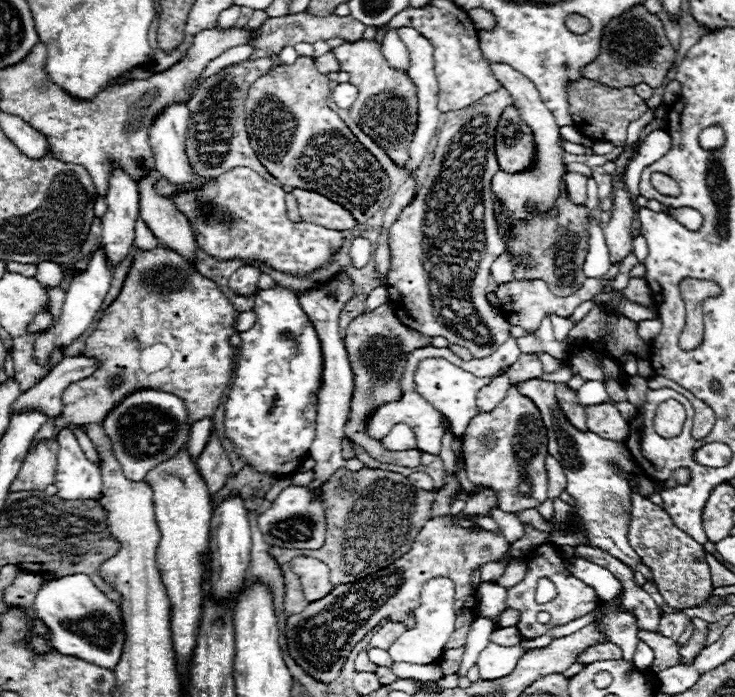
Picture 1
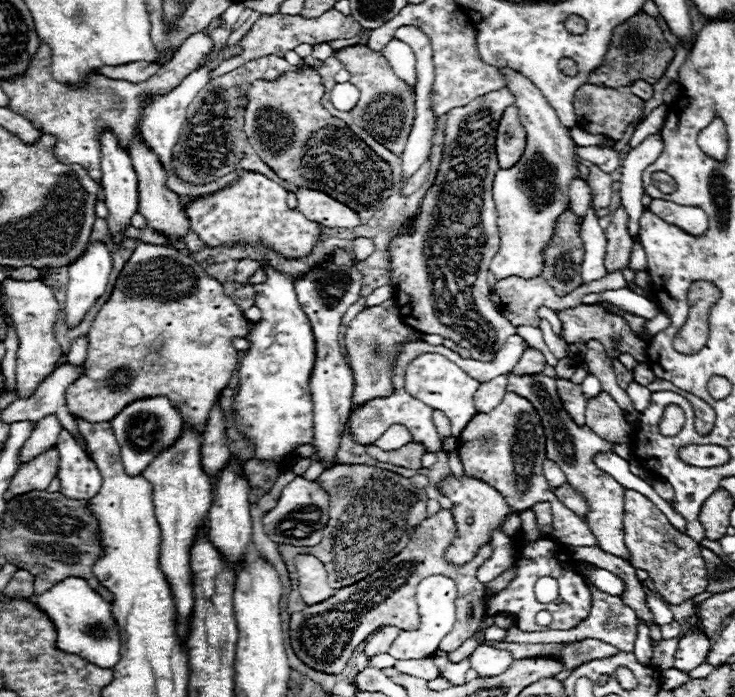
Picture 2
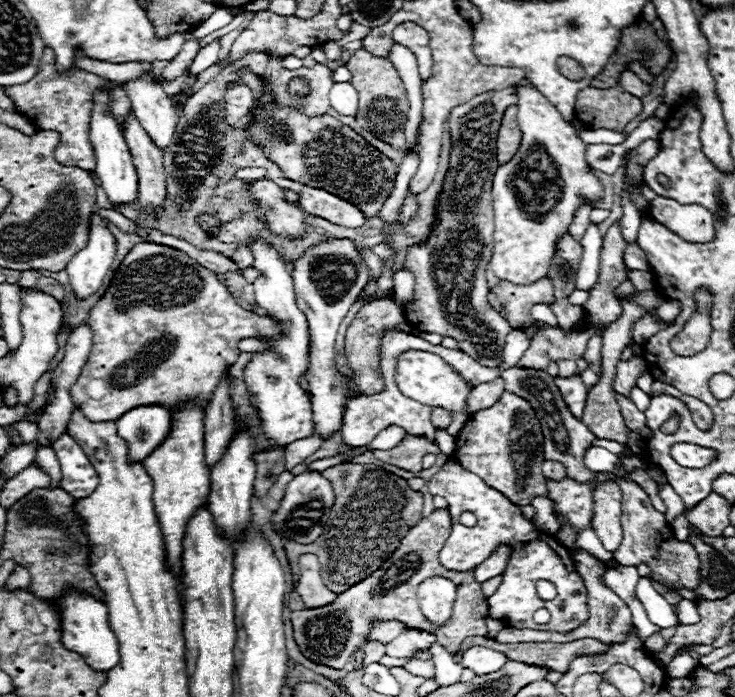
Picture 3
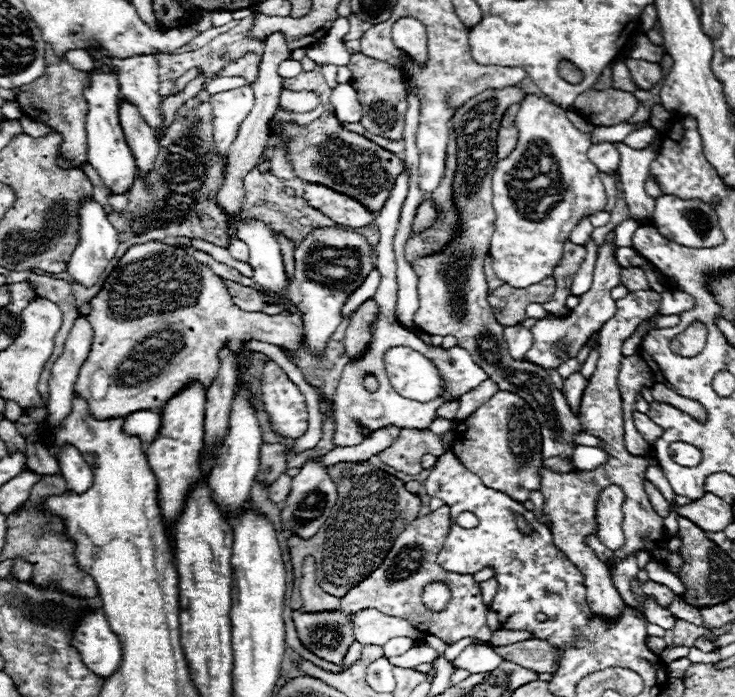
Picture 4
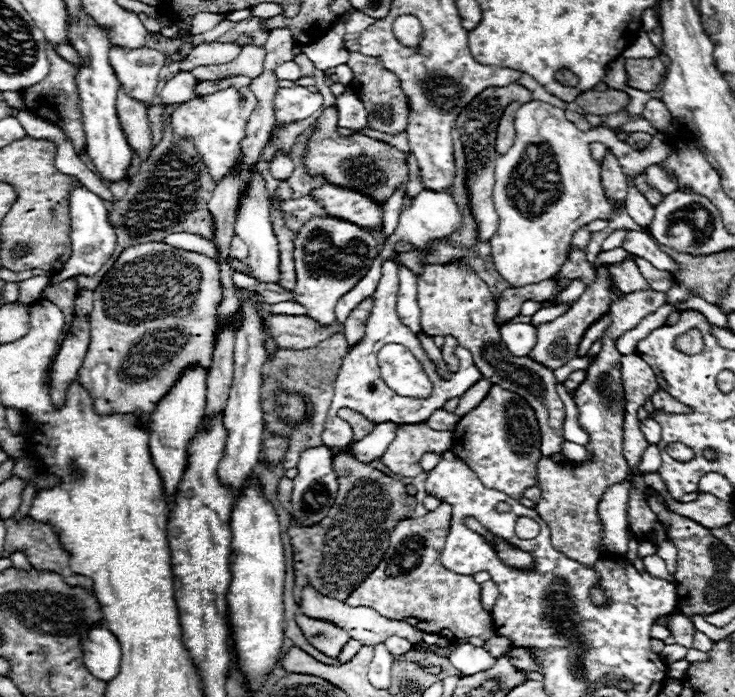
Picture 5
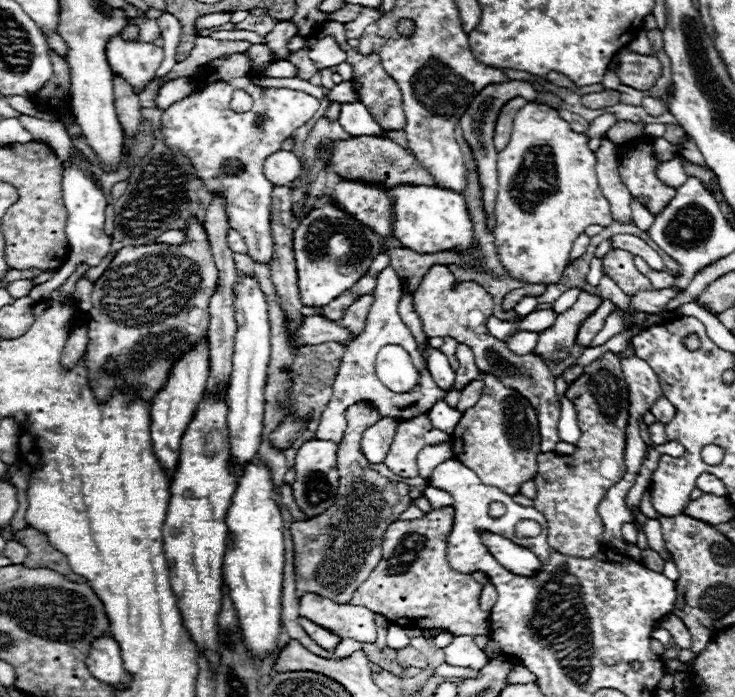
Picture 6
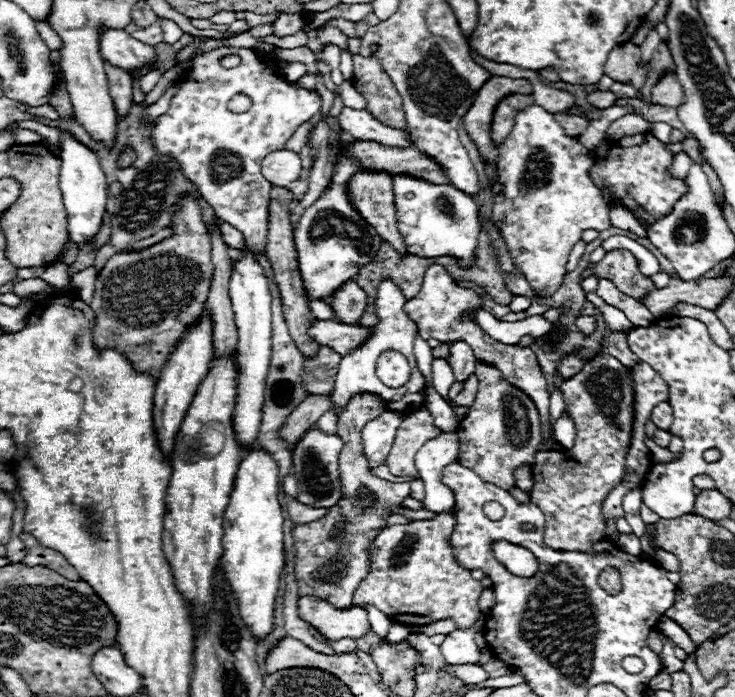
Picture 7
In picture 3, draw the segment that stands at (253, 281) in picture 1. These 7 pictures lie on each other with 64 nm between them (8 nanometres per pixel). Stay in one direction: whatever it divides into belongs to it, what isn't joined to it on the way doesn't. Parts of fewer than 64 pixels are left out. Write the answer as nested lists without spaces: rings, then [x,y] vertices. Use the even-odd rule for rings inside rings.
[[[240,248],[240,250],[234,254],[232,260],[236,262],[236,266],[238,266],[240,270],[244,270],[244,268],[252,268],[252,264],[254,264],[252,252],[250,252],[248,248]]]

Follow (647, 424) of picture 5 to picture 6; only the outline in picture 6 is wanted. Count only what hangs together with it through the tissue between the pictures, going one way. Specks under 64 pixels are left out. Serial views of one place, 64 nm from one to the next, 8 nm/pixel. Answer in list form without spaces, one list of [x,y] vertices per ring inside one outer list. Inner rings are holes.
[[[654,422],[648,426],[648,434],[650,434],[650,440],[654,444],[666,444],[666,434],[664,434],[664,426],[660,422]]]

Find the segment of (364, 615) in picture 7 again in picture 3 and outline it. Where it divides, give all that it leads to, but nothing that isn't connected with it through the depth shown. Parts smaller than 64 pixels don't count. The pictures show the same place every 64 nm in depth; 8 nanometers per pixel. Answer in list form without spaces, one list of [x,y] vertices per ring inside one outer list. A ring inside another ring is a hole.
[[[304,554],[298,560],[300,566],[300,580],[296,584],[298,594],[304,600],[306,608],[318,608],[324,604],[330,604],[336,594],[326,588],[322,582],[322,566],[314,554]],[[380,622],[372,628],[372,632],[366,640],[378,640],[382,644],[388,644],[390,640],[394,640],[394,636],[398,636],[400,632],[406,632],[406,630],[408,630],[408,626],[404,626],[400,622],[384,622],[384,624]]]

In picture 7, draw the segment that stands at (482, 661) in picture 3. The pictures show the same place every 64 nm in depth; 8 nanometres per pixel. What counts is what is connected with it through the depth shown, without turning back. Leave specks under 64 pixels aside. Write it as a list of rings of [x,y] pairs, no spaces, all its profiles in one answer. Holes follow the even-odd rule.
[[[482,617],[475,626],[448,634],[440,646],[448,664],[478,664],[480,648],[476,646],[475,634],[481,630],[481,623],[485,623],[485,618]]]

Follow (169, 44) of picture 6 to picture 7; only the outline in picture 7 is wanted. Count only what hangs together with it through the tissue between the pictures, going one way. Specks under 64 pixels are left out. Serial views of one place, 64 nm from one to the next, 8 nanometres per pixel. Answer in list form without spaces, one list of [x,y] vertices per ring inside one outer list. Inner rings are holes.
[[[168,18],[162,20],[162,30],[164,30],[164,44],[174,44],[182,36],[182,30],[176,26],[176,22]],[[154,70],[154,72],[148,72],[144,78],[142,78],[142,82],[140,82],[140,88],[142,88],[142,92],[144,94],[148,94],[154,86],[156,86],[156,82],[162,78],[162,70]]]

